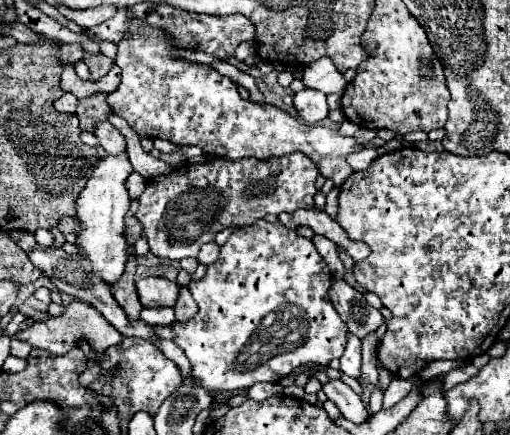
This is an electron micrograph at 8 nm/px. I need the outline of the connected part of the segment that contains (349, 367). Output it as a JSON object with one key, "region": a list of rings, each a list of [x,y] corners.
{"region":[[[348,333],[348,343],[346,343],[346,351],[340,357],[340,371],[350,375],[350,377],[360,377],[360,339],[356,335]]]}

